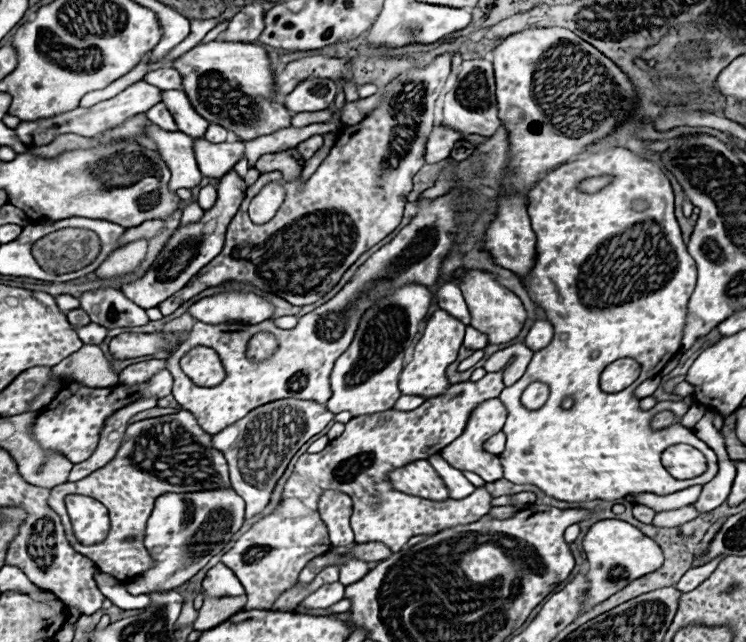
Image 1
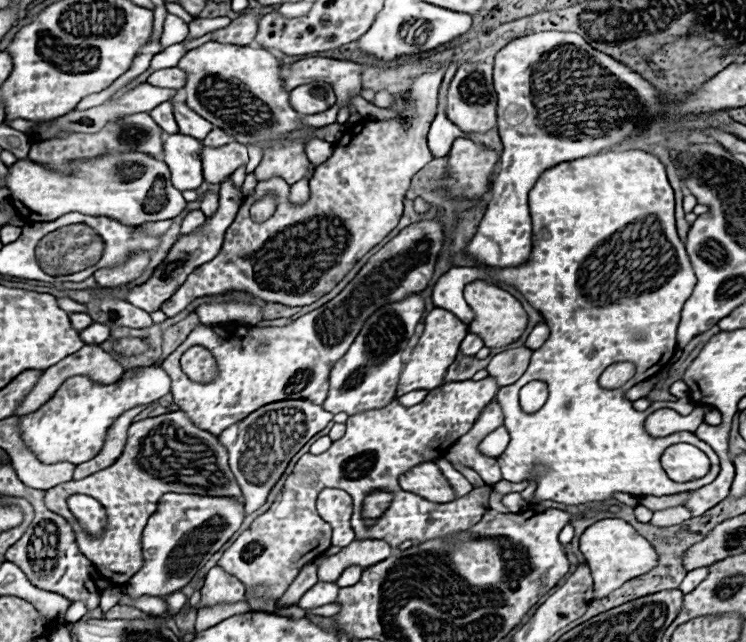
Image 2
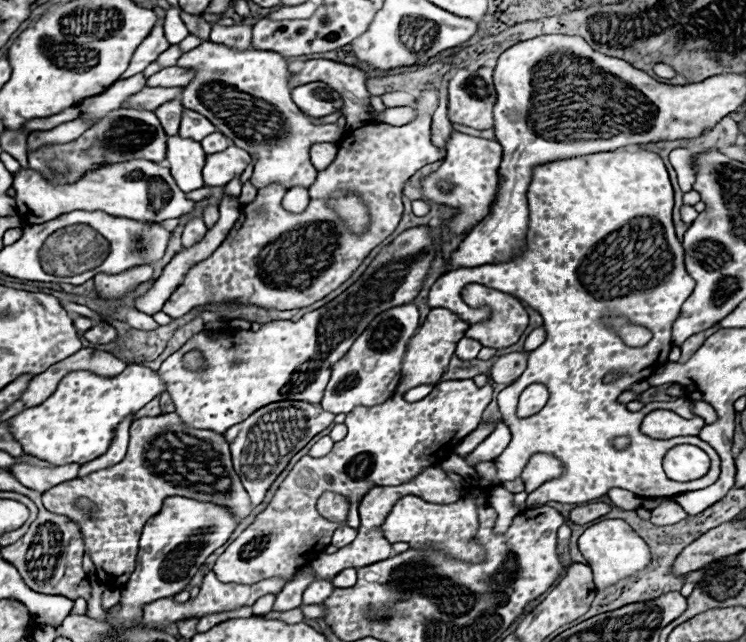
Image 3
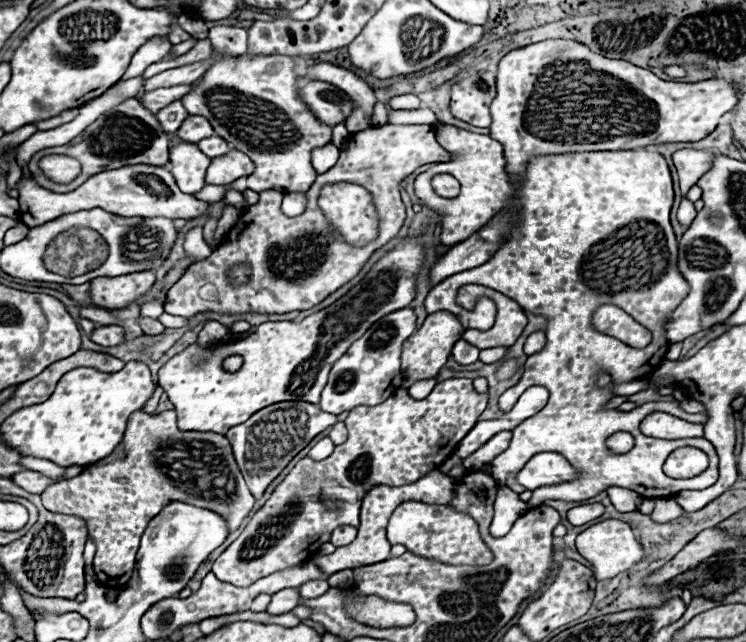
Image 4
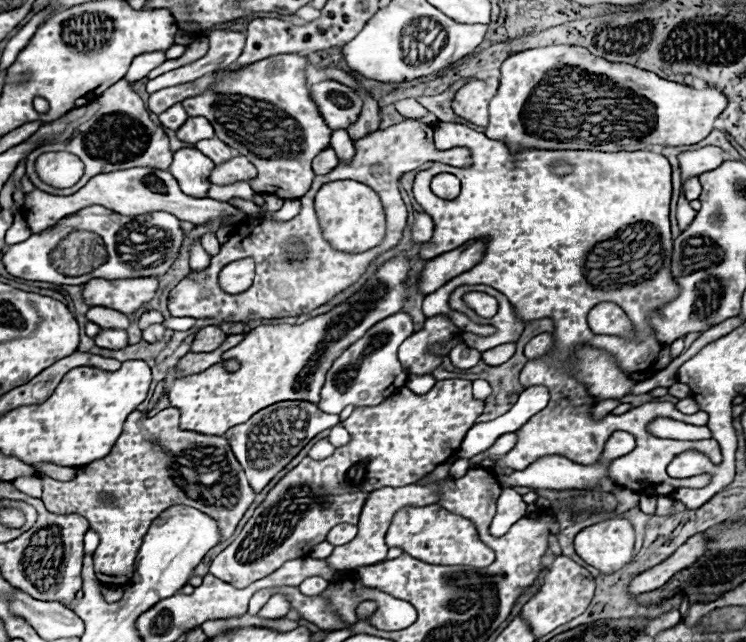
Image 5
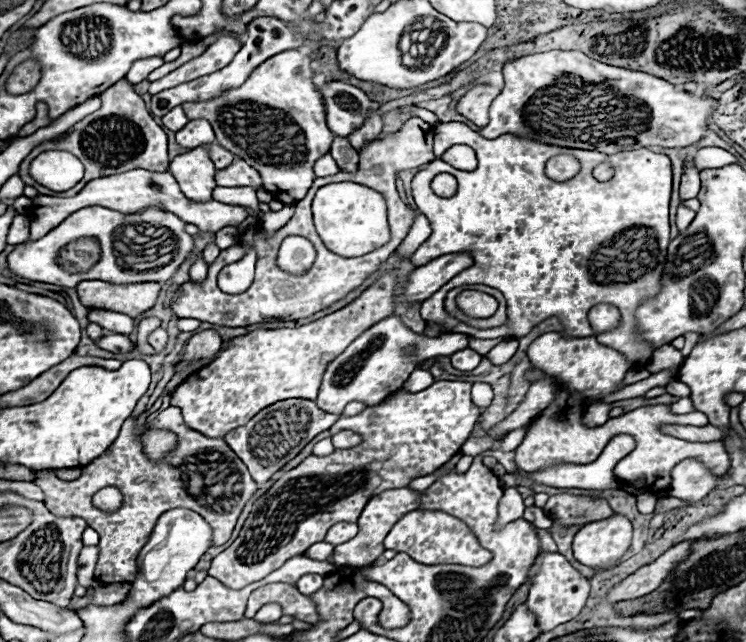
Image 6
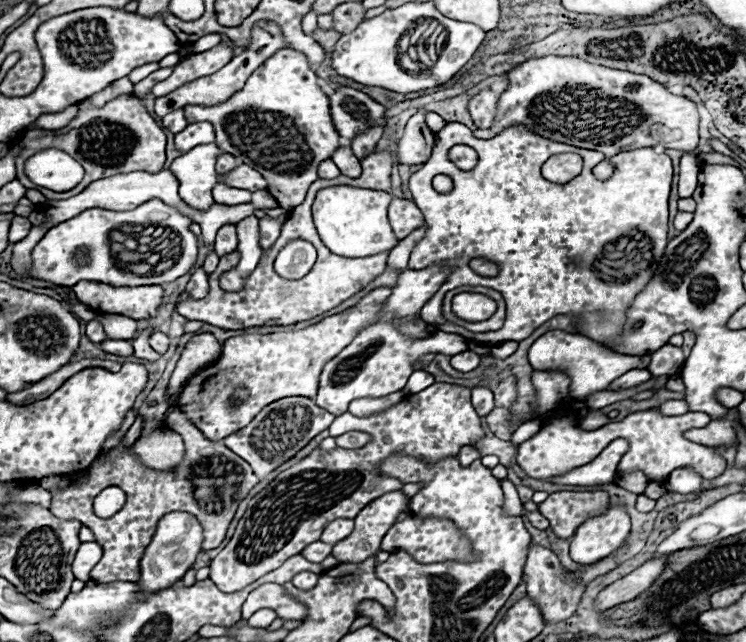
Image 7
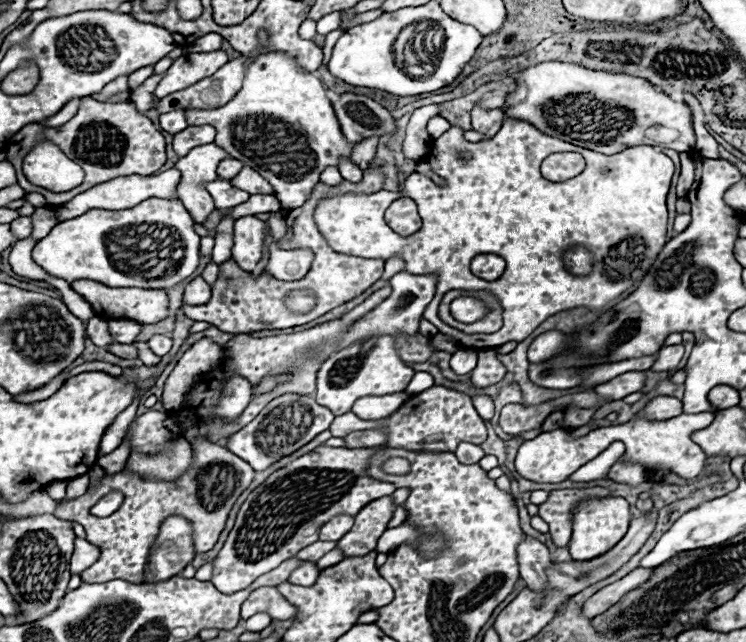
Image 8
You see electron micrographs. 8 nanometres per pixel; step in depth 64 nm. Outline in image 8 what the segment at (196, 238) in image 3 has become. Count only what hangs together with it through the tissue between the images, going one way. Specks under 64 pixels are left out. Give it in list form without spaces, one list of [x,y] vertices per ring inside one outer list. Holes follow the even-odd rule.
[[[202,276],[194,278],[184,292],[184,302],[190,306],[200,306],[206,304],[210,300],[210,286],[202,280]]]

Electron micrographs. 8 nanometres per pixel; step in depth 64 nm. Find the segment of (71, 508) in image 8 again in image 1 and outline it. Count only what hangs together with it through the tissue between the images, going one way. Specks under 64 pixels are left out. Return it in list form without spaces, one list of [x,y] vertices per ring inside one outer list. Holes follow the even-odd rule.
[[[180,410],[176,414],[130,424],[126,428],[124,444],[120,446],[114,460],[80,482],[66,482],[52,488],[48,506],[60,514],[62,524],[66,528],[66,536],[74,550],[90,558],[100,572],[106,572],[116,580],[124,582],[140,574],[144,570],[144,562],[150,562],[152,568],[152,558],[144,548],[144,528],[148,516],[152,514],[154,500],[166,492],[202,492],[216,488],[230,488],[230,476],[224,454],[212,446],[212,436],[198,428],[194,416],[190,412]],[[162,420],[172,420],[172,426],[158,426]],[[140,436],[154,438],[138,438]],[[68,494],[84,494],[96,498],[108,508],[112,528],[102,542],[84,546],[76,540],[64,502]]]

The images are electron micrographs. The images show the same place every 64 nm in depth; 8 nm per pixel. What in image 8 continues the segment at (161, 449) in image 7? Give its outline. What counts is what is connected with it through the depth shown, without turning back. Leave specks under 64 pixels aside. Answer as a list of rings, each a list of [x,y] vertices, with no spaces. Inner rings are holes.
[[[180,438],[174,442],[172,450],[162,454],[134,454],[126,462],[126,470],[148,480],[178,480],[192,466],[192,448]]]

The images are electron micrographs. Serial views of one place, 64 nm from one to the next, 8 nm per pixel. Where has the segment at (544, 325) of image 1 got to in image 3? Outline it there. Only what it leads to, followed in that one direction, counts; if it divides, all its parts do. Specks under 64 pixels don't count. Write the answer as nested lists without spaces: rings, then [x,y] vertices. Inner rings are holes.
[[[536,328],[536,330],[532,330],[532,332],[528,334],[526,342],[524,342],[524,350],[526,350],[526,352],[532,352],[534,348],[538,348],[538,346],[544,342],[544,338],[546,338],[544,328]]]

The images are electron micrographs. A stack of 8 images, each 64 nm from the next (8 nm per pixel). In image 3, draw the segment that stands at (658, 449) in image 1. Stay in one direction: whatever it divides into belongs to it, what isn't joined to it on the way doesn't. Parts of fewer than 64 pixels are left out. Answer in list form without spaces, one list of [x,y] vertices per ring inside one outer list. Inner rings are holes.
[[[616,150],[616,152],[598,152],[598,154],[586,154],[540,164],[534,168],[532,182],[528,186],[530,224],[526,232],[524,254],[518,254],[508,262],[454,270],[450,274],[440,276],[436,284],[430,288],[428,294],[430,308],[450,308],[461,320],[470,325],[488,320],[480,318],[484,314],[480,308],[470,308],[462,300],[460,290],[472,282],[498,288],[518,300],[524,300],[544,318],[546,342],[534,352],[530,352],[526,372],[512,386],[504,388],[498,394],[498,408],[502,412],[502,420],[512,430],[512,440],[508,448],[496,458],[498,482],[518,478],[522,468],[526,466],[526,460],[530,460],[530,456],[538,452],[550,452],[558,456],[566,468],[564,476],[560,476],[558,480],[550,480],[542,484],[542,488],[534,490],[526,500],[528,506],[542,506],[546,502],[586,504],[590,500],[608,494],[610,488],[624,488],[642,498],[664,498],[682,492],[702,490],[714,484],[720,476],[720,458],[714,452],[714,448],[704,440],[698,440],[696,436],[654,440],[640,432],[642,418],[652,410],[670,410],[683,418],[692,418],[694,414],[690,410],[688,398],[677,398],[673,402],[651,402],[638,412],[628,412],[624,404],[616,402],[622,390],[626,390],[630,384],[642,378],[652,376],[656,368],[668,362],[668,352],[672,348],[672,322],[678,318],[680,306],[694,288],[694,280],[688,276],[684,268],[682,244],[674,234],[672,206],[674,206],[674,190],[668,178],[668,170],[656,152]],[[604,312],[618,312],[630,322],[646,326],[654,334],[654,338],[642,348],[626,346],[622,338],[612,328],[604,326],[604,322],[600,320]],[[606,374],[618,374],[618,378],[612,384],[604,384],[602,378]],[[534,382],[540,382],[550,390],[550,400],[538,414],[528,418],[518,418],[516,416],[518,395]],[[616,436],[628,436],[630,446],[626,450],[616,450],[610,444],[610,440],[614,440]],[[678,444],[694,444],[710,456],[712,466],[702,480],[674,482],[666,478],[666,474],[662,472],[662,458],[672,446]]]

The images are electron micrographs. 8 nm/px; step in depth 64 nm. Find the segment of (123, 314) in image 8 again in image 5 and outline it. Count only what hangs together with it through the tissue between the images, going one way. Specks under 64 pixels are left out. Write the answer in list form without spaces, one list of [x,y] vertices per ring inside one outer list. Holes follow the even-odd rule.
[[[94,278],[88,280],[84,284],[84,302],[92,308],[92,306],[104,306],[104,308],[112,308],[118,310],[122,314],[134,314],[138,308],[146,306],[158,288],[158,278],[130,278],[130,280],[102,280],[102,278]]]

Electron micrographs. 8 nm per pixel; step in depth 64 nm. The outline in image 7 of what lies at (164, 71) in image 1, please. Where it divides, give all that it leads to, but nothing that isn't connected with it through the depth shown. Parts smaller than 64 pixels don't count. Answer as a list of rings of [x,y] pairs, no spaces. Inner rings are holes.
[[[218,44],[218,48],[212,48],[210,52],[192,54],[186,60],[180,60],[174,66],[172,74],[152,88],[152,94],[166,96],[172,90],[176,90],[188,82],[194,82],[198,78],[204,78],[204,76],[218,72],[218,68],[226,66],[230,60],[232,60],[232,48],[224,46],[224,44]]]

